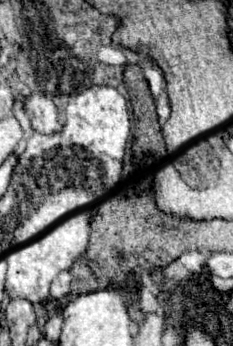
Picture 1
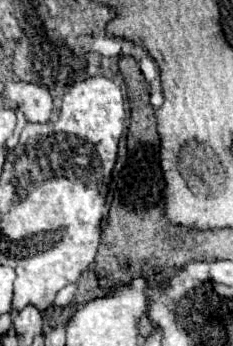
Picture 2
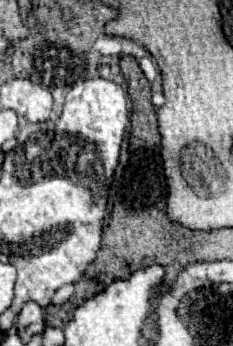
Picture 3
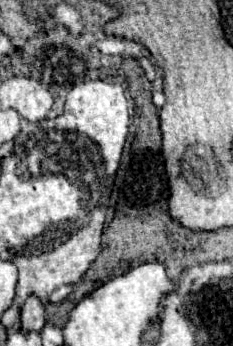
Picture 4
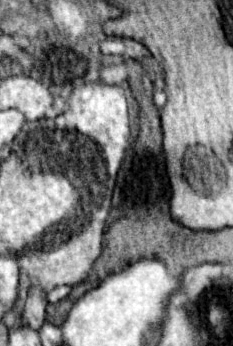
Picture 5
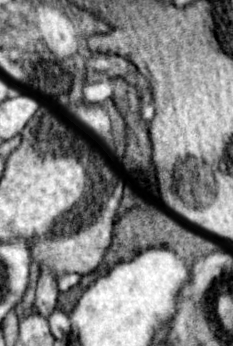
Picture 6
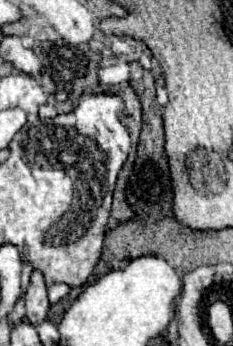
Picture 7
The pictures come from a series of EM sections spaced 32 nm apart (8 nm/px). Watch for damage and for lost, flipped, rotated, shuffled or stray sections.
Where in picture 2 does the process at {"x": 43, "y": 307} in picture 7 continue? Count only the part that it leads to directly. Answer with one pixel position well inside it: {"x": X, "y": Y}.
{"x": 28, "y": 324}

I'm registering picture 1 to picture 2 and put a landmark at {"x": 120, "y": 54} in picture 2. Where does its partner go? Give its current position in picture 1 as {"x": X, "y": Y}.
{"x": 126, "y": 64}

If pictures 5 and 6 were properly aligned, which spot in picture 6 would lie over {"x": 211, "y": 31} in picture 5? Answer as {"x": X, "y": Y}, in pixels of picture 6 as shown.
{"x": 203, "y": 39}

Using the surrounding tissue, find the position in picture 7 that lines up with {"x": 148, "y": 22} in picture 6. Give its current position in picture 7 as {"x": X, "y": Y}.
{"x": 161, "y": 8}

